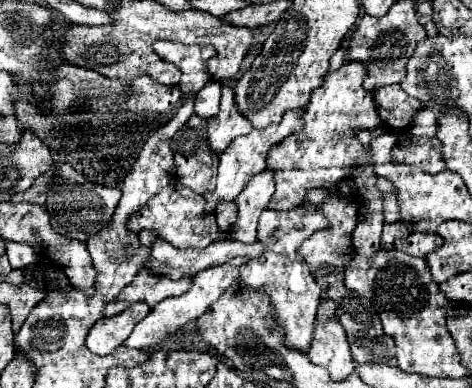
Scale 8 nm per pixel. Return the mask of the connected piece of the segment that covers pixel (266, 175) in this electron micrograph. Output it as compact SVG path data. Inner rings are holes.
M264 170L256 174L242 194L236 198L238 220L226 232L226 238L243 243L253 243L257 240L258 218L262 210L266 210L270 198L274 194L274 172Z

